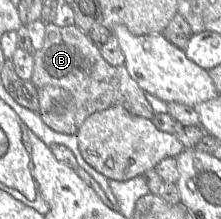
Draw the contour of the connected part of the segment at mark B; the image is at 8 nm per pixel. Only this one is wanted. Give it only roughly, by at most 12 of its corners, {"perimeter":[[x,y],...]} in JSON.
{"perimeter":[[47,23],[31,82],[67,90],[79,128],[121,106],[155,112],[125,65],[75,24]]}

